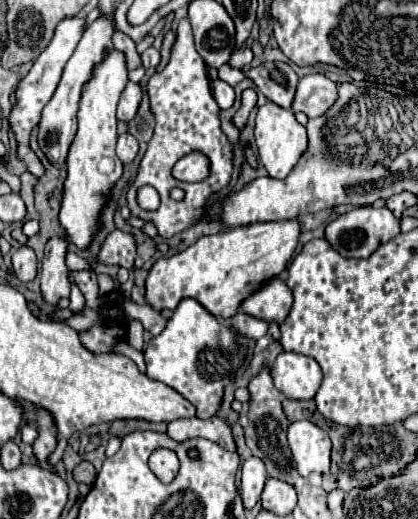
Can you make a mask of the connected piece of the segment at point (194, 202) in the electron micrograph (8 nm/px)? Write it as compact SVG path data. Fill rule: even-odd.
M187 19L179 21L177 39L175 39L175 45L171 51L171 61L163 71L155 73L149 79L147 93L149 93L151 111L153 111L157 123L155 123L155 133L149 141L147 153L141 159L139 173L137 173L131 189L127 191L127 203L129 203L129 209L135 217L141 217L145 221L155 223L161 237L171 237L179 231L185 231L187 227L193 227L201 219L201 215L205 213L207 199L229 185L231 171L233 171L233 147L231 147L227 135L221 131L219 107L211 95L209 79L207 79L207 71L205 71L205 61L195 51L191 25ZM193 151L199 151L209 159L209 163L211 163L209 177L199 181L199 183L175 181L171 177L171 167L181 157L185 157ZM143 185L151 185L157 189L157 193L161 197L161 209L145 211L139 207L137 191ZM173 187L179 187L185 191L185 197L181 201L173 201L169 197Z

